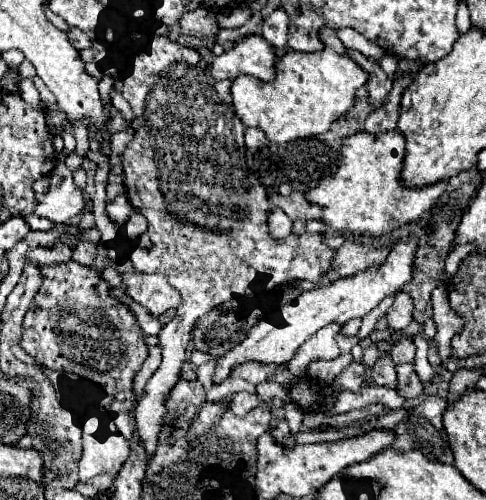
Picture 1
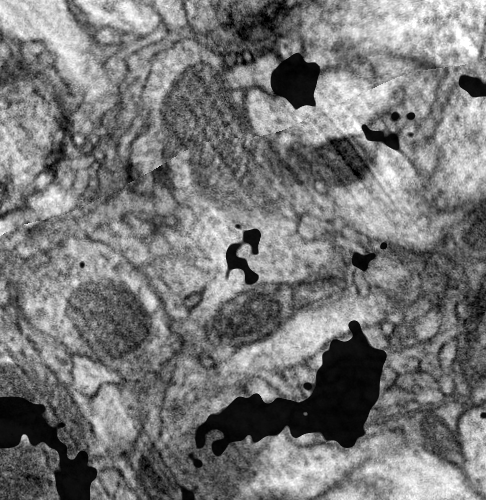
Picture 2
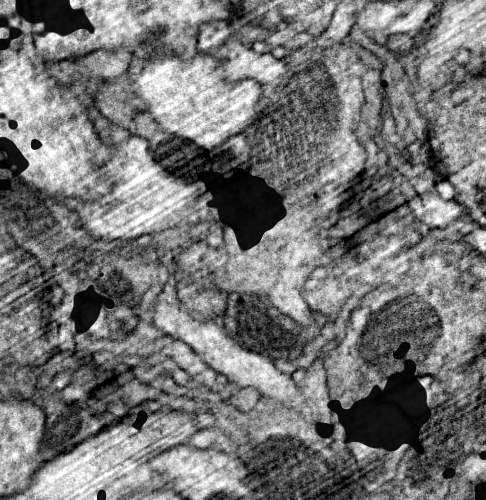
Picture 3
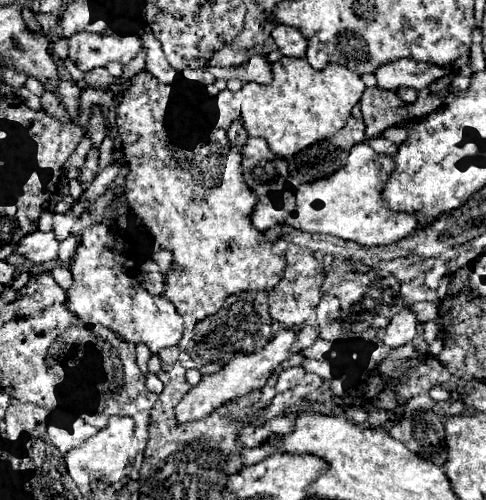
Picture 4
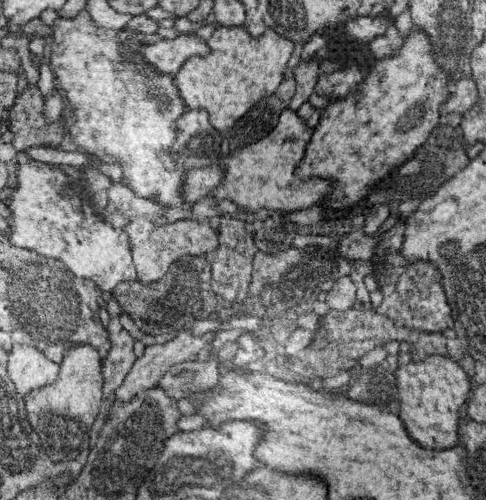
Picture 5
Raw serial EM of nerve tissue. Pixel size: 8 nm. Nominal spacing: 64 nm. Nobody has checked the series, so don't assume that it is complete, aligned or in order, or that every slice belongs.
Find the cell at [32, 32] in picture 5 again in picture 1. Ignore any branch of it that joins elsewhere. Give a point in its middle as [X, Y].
[79, 40]

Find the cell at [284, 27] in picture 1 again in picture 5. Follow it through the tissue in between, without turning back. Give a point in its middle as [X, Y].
[230, 12]

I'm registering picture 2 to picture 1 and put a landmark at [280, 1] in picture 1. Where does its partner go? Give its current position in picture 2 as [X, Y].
[296, 19]

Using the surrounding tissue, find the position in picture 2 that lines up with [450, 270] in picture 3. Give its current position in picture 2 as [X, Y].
[58, 250]

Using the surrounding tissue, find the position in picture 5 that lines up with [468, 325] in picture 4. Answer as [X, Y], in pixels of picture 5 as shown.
[408, 273]

